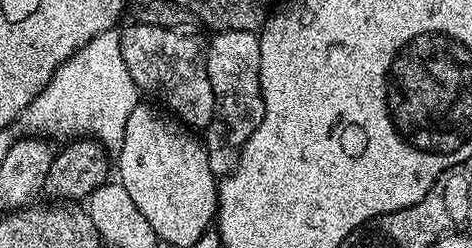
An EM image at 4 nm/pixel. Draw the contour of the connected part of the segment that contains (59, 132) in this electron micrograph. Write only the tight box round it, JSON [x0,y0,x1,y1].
[21,29,141,148]

